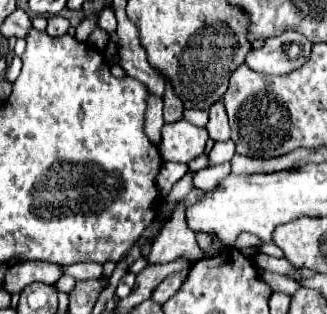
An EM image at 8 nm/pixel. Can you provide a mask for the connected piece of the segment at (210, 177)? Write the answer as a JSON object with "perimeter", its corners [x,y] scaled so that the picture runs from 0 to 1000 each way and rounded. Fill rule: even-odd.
{"perimeter":[[[703,516],[654,535],[624,535],[596,548],[590,564],[593,596],[618,605],[651,605],[673,573],[685,573],[703,548]]]}

